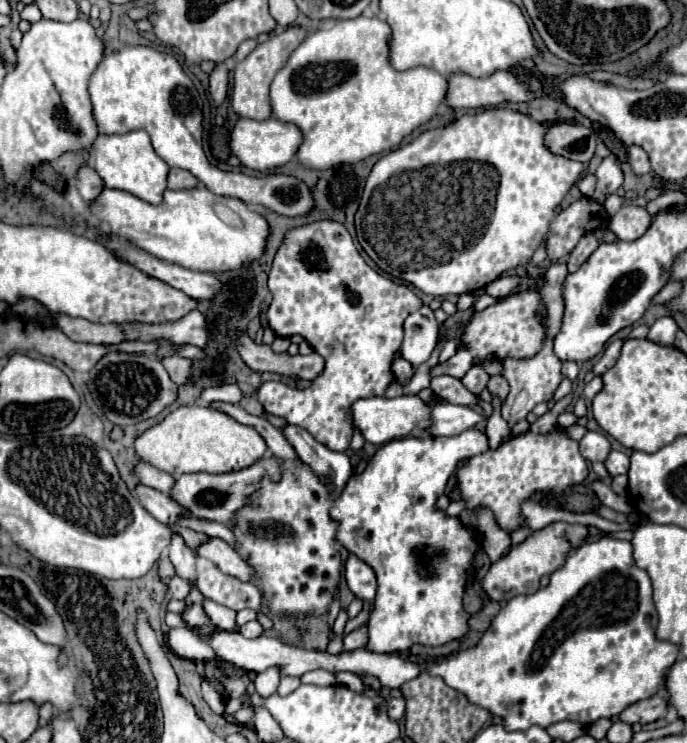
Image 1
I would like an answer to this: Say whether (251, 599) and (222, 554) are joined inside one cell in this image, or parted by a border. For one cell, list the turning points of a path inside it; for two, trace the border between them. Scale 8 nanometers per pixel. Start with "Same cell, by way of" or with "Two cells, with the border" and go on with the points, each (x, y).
Two cells, with the border (210, 564), (218, 566), (224, 573), (226, 573), (226, 575), (232, 575), (232, 577), (237, 577), (238, 579), (240, 579), (240, 581), (251, 582)

